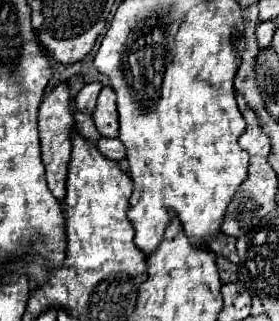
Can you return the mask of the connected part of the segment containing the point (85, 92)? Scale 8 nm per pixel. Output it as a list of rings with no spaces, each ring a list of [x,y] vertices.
[[[88,83],[80,89],[78,97],[76,97],[76,107],[82,111],[82,113],[92,113],[94,107],[96,107],[96,99],[98,99],[98,93],[102,89],[102,83]]]

